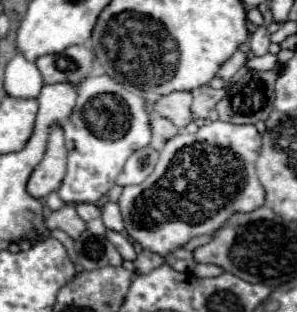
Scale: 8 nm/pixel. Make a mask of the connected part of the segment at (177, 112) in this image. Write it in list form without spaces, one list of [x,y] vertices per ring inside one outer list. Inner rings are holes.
[[[170,92],[160,100],[156,100],[152,110],[162,118],[174,122],[178,128],[184,128],[190,120],[190,104],[192,104],[190,92]]]

